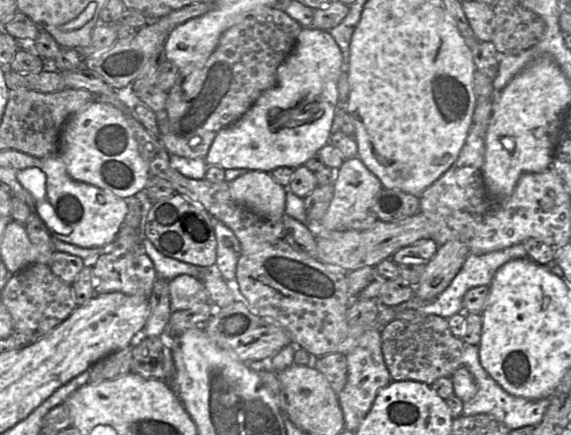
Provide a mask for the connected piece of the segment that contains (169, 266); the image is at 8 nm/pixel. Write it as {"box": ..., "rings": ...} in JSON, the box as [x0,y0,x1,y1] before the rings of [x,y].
{"box":[143,238,212,281],"rings":[[[146,238],[143,239],[143,246],[146,254],[149,256],[154,265],[158,279],[171,281],[179,275],[190,275],[201,280],[205,273],[212,270],[164,256],[158,252],[153,244]]]}

